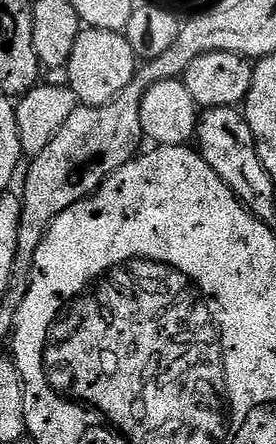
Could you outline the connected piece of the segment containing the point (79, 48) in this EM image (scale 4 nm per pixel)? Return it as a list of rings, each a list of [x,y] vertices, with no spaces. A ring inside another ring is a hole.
[[[84,27],[77,38],[77,46],[73,46],[73,54],[67,63],[65,75],[68,80],[66,83],[80,105],[101,106],[117,98],[117,94],[121,94],[121,90],[129,86],[136,71],[137,57],[123,32]]]

